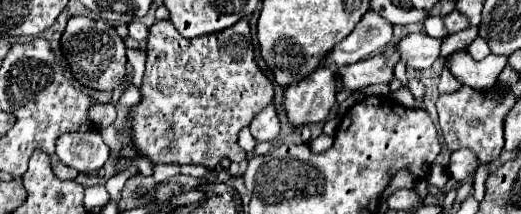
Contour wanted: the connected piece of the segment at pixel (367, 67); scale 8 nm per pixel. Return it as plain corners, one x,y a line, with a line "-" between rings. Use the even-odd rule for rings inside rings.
387,46
387,52
337,68
337,78
343,90
363,90
371,84
387,84
393,78
393,66
397,62
399,54
395,46

